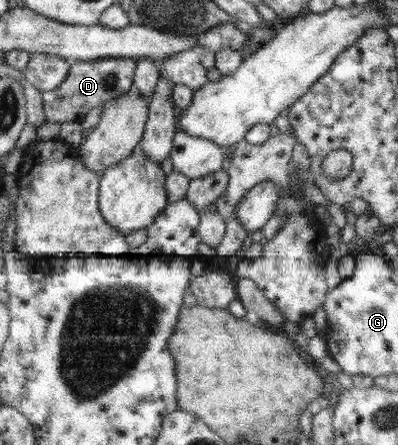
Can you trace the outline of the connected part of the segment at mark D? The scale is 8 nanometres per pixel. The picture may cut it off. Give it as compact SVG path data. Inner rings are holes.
M104 57L91 62L72 62L71 72L65 82L56 90L42 92L46 118L55 123L81 122L91 109L105 106L107 102L125 95L134 89L134 75L138 62L136 58Z

